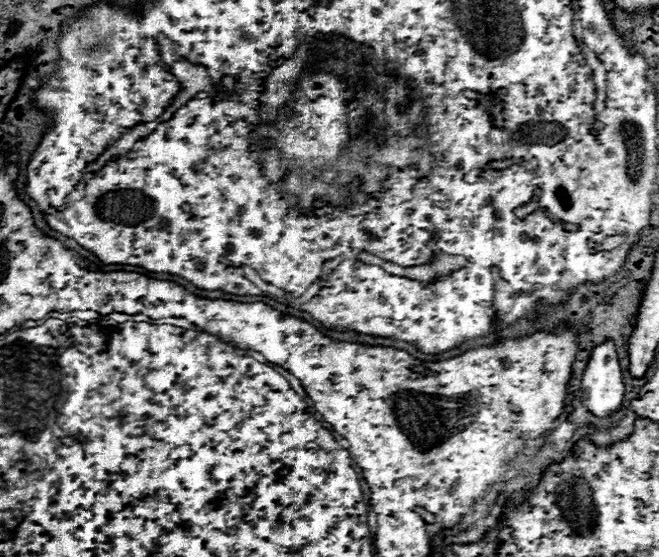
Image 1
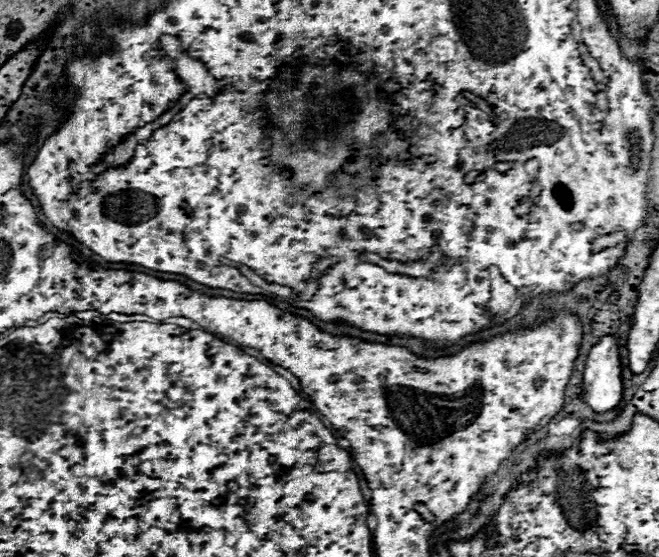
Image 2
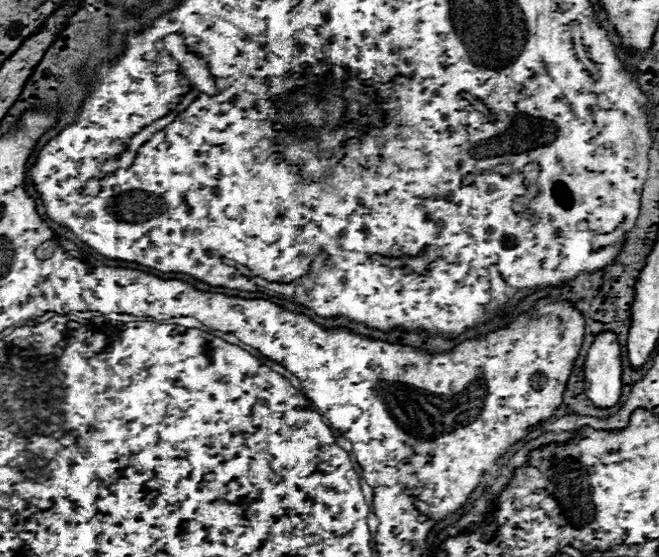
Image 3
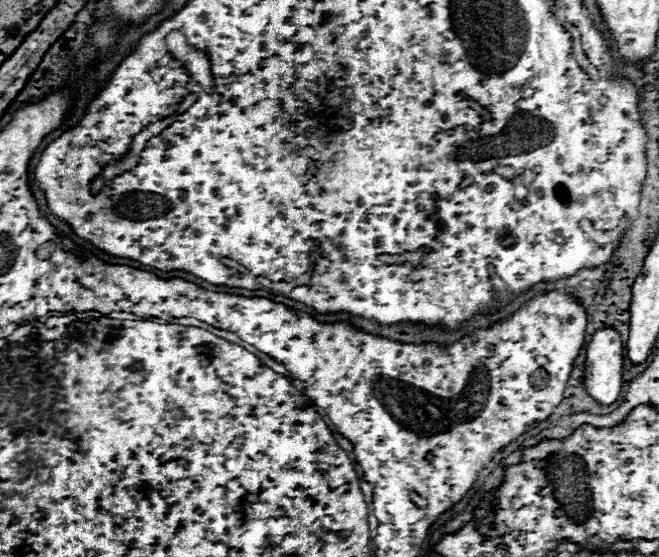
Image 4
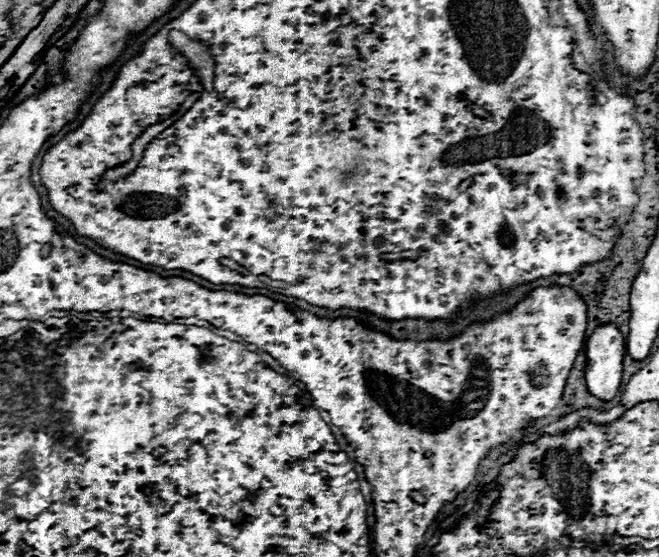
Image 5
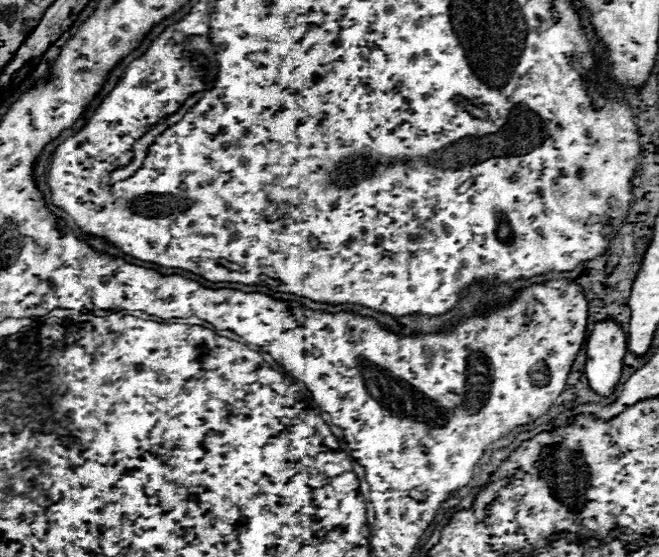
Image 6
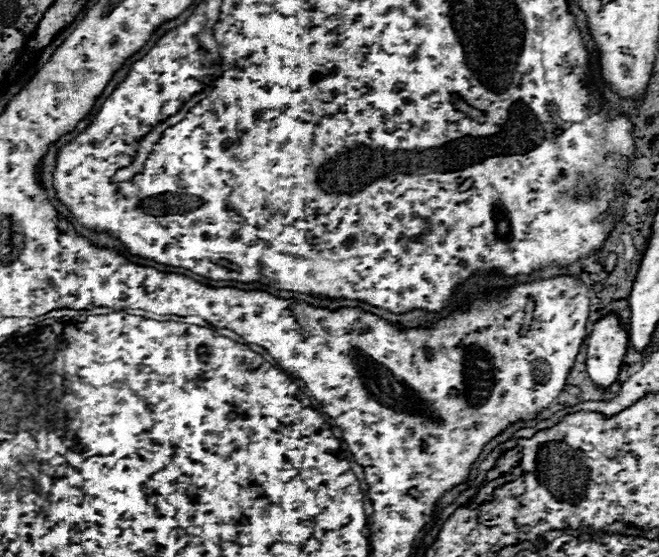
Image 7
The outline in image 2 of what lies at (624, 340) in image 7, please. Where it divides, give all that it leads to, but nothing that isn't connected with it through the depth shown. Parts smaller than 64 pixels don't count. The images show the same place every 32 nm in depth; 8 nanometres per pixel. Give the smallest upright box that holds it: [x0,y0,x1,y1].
[582,336,622,414]

